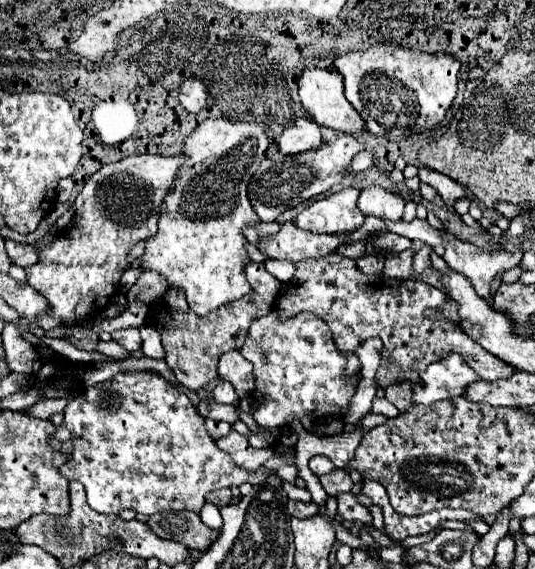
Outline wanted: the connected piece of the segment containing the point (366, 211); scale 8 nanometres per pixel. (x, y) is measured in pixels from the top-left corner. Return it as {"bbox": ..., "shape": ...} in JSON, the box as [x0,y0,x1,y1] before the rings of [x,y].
{"bbox":[357,185,405,221],"shape":[[[375,185],[375,187],[367,187],[361,191],[357,205],[363,211],[363,215],[375,215],[381,219],[397,221],[403,217],[405,201],[399,195],[389,193],[383,187]]]}

